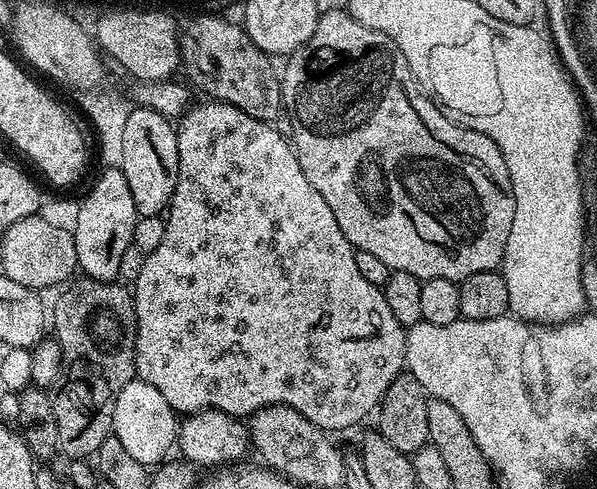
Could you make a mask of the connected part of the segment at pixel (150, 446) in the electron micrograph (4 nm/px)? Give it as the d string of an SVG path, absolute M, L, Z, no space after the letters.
M141 379L130 380L117 394L117 402L113 406L113 414L109 418L110 431L119 439L119 444L125 446L125 450L137 462L148 466L158 466L168 459L167 451L174 449L177 444L177 414L161 398L149 382Z

